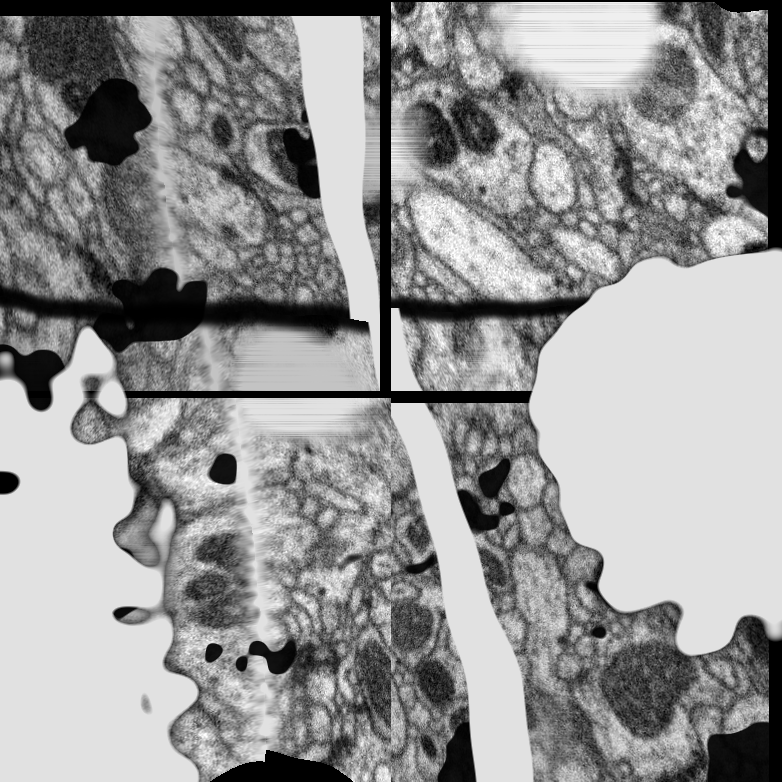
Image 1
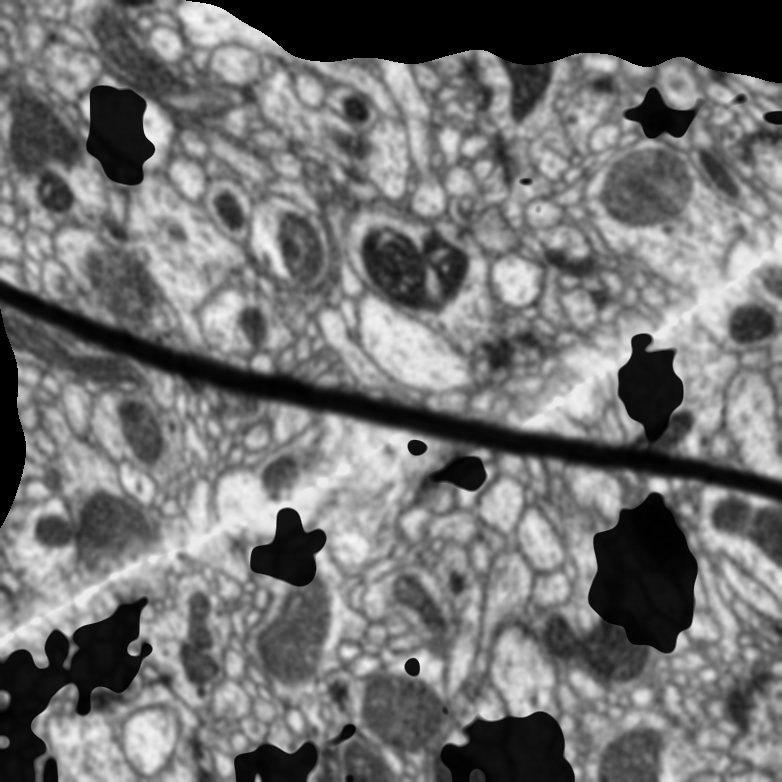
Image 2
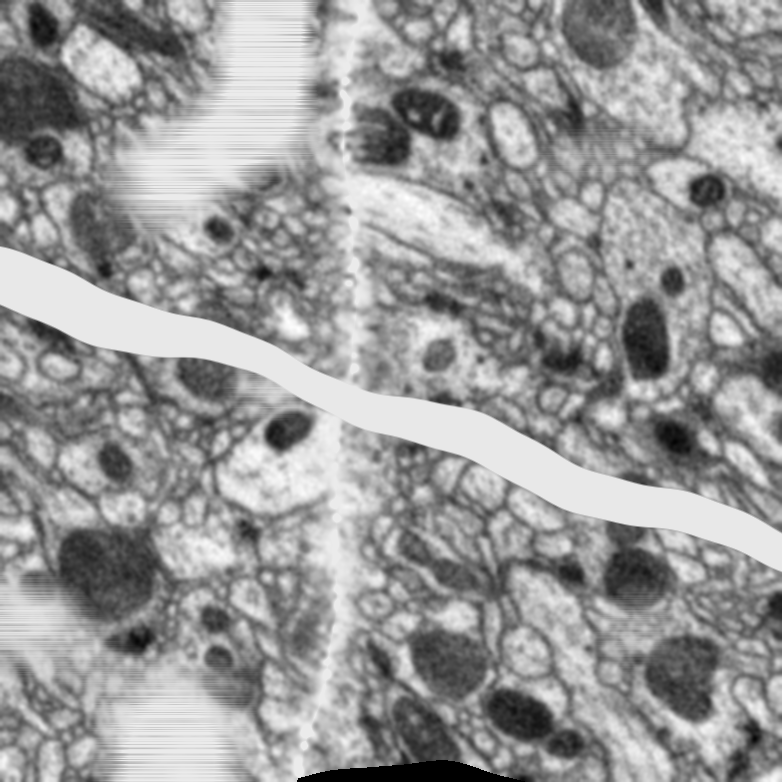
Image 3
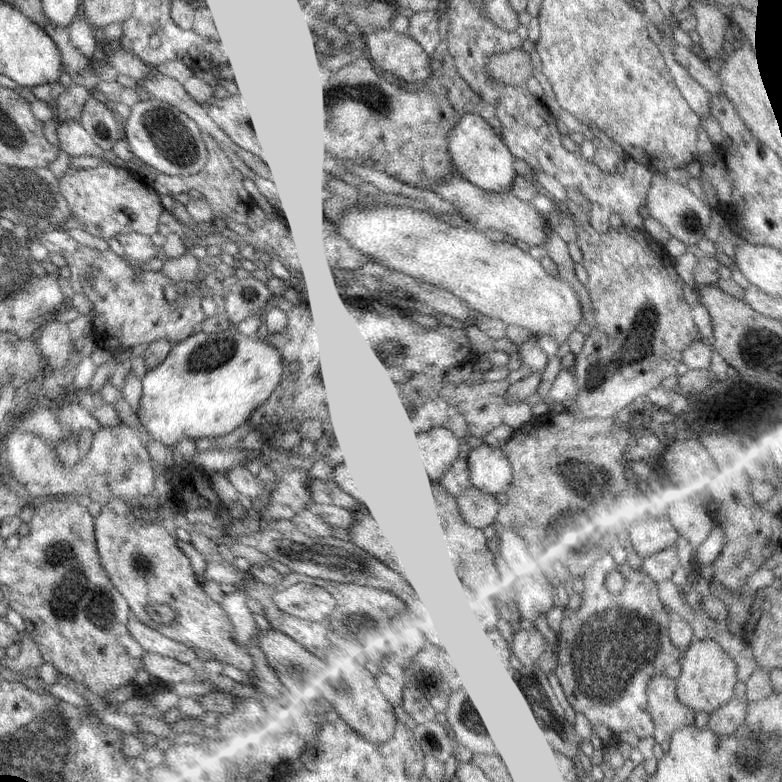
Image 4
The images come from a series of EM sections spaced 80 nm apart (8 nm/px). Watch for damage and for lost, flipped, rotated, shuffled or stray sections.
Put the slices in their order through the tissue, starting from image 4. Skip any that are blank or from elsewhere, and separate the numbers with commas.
4, 1, 3, 2

